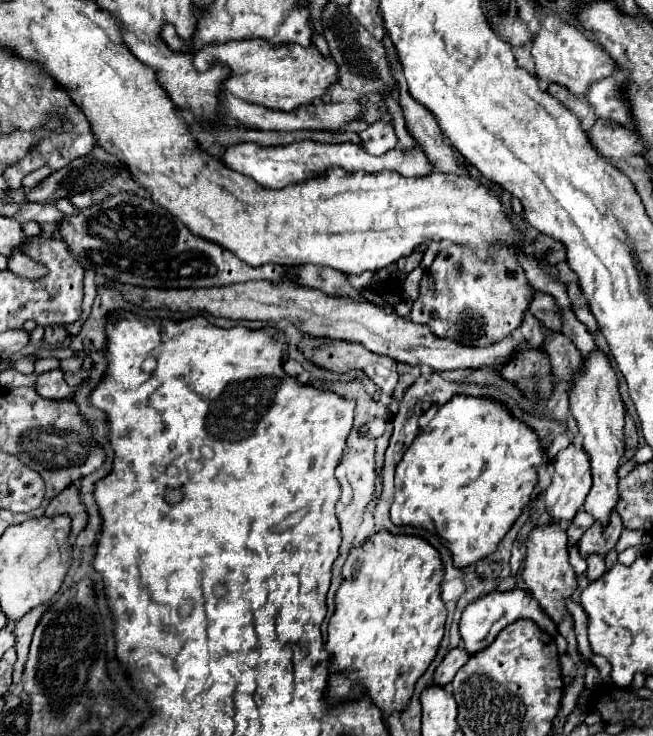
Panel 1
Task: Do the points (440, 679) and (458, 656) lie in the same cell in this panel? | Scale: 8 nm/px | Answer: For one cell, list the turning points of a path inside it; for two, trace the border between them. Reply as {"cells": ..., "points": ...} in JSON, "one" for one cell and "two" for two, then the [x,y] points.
{"cells":"one","points":[[441,679],[458,663]]}

